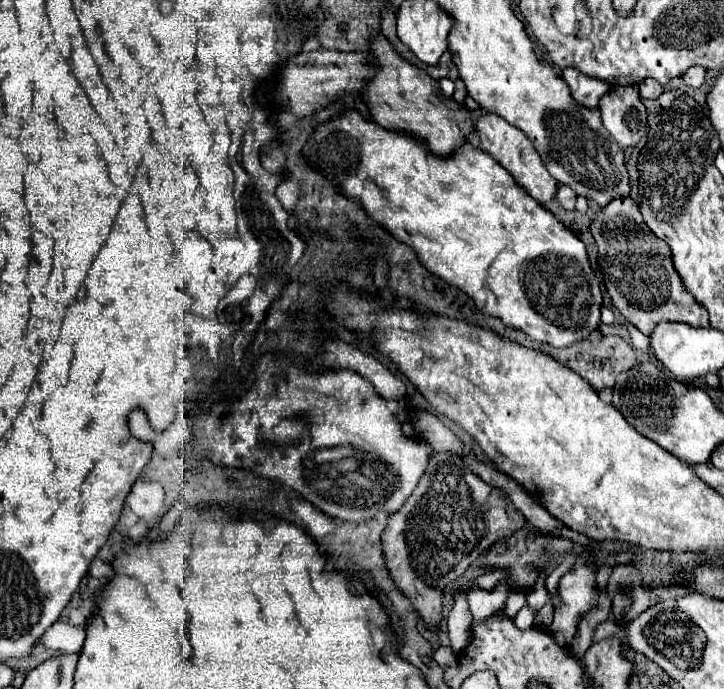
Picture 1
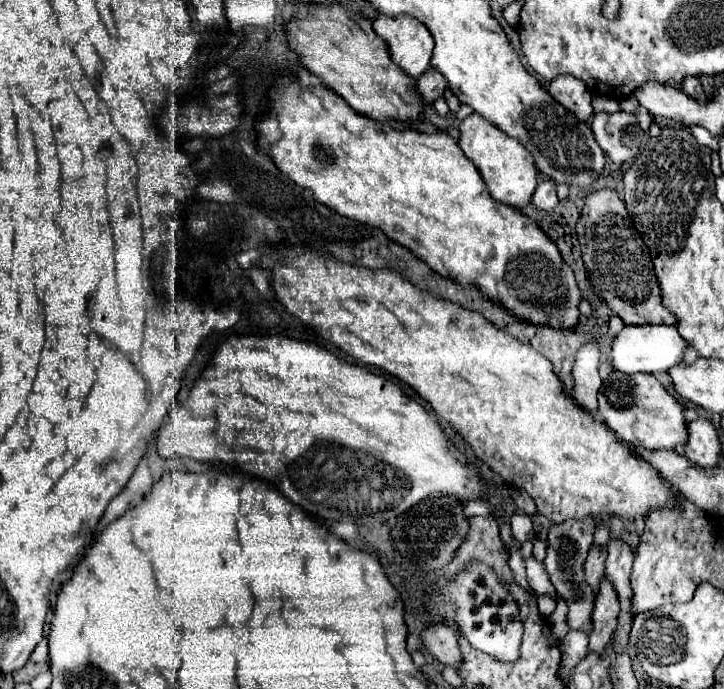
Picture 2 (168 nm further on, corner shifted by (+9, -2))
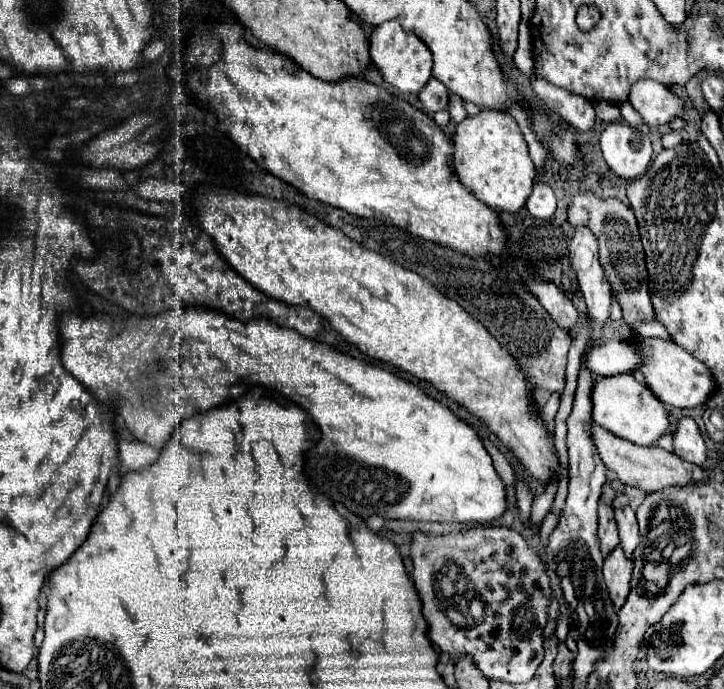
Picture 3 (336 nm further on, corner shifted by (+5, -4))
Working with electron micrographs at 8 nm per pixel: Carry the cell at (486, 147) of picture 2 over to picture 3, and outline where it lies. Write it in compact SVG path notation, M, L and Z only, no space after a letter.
M481 110L477 116L467 116L455 130L455 172L463 186L467 186L475 198L485 202L497 212L519 212L535 184L535 166L529 158L527 142L517 122L509 114L495 110Z

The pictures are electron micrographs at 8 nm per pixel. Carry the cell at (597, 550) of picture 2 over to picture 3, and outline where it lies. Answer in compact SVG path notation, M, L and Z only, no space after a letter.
M603 498L599 502L599 540L601 540L603 556L609 556L613 546L619 546L619 536L617 536L617 524L615 524L615 518L613 518L613 508L609 504L605 504Z

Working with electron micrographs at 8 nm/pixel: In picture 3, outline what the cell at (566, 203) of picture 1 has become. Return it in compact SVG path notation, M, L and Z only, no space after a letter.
M535 184L533 194L529 196L525 208L529 210L531 216L535 218L549 218L553 216L557 204L555 204L555 194L547 184Z

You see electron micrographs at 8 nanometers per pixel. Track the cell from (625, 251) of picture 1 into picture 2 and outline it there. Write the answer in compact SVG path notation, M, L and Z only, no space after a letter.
M599 188L587 196L577 220L577 238L583 240L583 262L587 266L593 288L601 292L607 306L629 326L641 324L673 324L673 316L661 304L661 290L653 276L653 262L645 242L633 228L625 210L625 202L613 188Z

